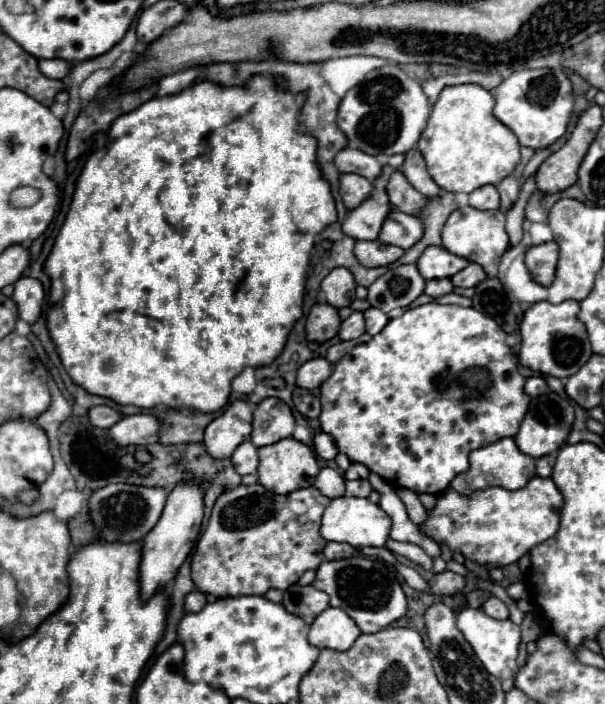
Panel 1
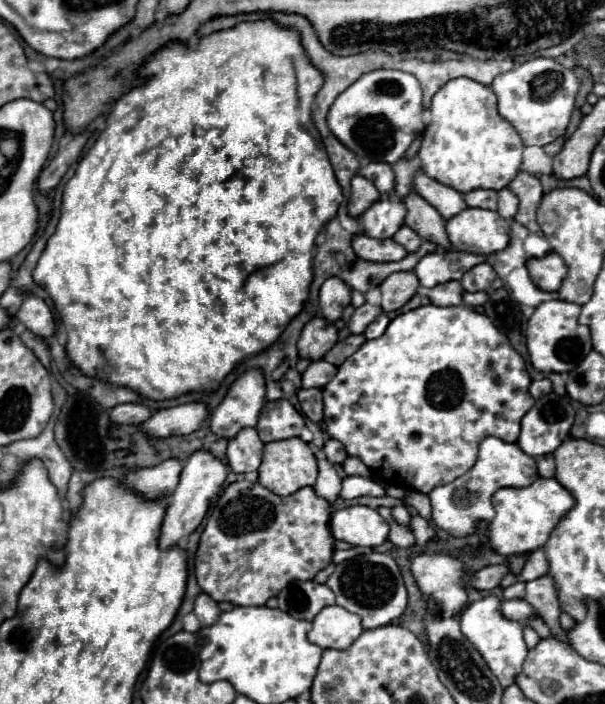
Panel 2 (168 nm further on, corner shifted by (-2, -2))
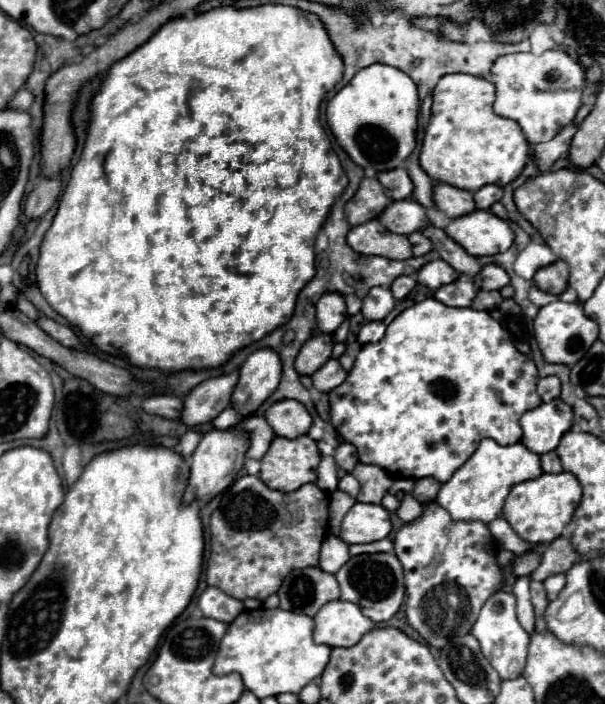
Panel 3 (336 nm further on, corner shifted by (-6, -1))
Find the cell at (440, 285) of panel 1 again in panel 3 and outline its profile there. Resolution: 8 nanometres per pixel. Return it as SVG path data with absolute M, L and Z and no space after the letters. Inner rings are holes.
M459 277L455 283L447 283L435 291L435 299L451 307L469 307L477 289L471 279Z

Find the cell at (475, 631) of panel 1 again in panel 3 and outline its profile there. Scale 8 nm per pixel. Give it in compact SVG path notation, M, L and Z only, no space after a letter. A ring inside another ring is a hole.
M497 591L495 595L491 595L485 601L483 609L479 611L479 617L473 623L471 633L477 637L483 655L491 661L493 669L499 673L499 677L503 681L515 679L515 677L521 675L521 669L523 669L525 657L527 657L529 635L523 631L523 627L517 621L517 615L515 615L515 597L511 593Z

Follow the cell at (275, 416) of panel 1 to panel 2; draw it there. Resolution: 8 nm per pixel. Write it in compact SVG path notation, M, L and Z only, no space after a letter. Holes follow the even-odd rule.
M275 400L275 402L267 402L261 408L259 422L255 428L261 440L267 444L275 440L301 436L303 426L305 426L305 418L289 404L289 400Z

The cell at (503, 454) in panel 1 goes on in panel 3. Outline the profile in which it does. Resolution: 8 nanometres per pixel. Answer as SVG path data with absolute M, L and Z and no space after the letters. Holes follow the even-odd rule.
M483 439L473 457L459 471L455 471L455 475L447 483L441 485L435 503L447 509L453 521L483 521L485 525L489 525L491 521L501 517L503 501L515 483L537 479L541 475L543 469L539 455L527 451L523 443L499 445L493 439Z

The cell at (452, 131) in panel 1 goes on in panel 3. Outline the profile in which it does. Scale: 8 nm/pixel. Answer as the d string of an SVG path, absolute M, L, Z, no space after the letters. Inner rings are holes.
M443 75L439 79L435 91L433 91L433 109L431 109L431 121L423 137L419 163L423 171L439 183L449 183L453 187L465 189L465 191L479 191L483 185L499 185L505 187L513 179L517 179L529 159L529 143L513 119L505 119L493 113L493 101L495 101L495 85L485 81L483 77L475 75Z

